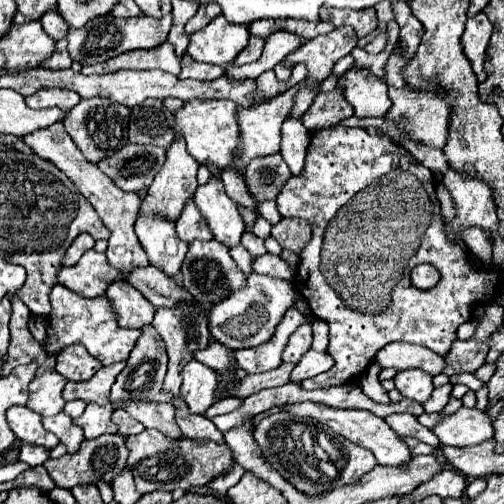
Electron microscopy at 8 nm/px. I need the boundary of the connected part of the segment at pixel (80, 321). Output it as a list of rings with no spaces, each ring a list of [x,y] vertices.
[[[55,285],[51,291],[51,315],[47,319],[47,343],[43,345],[47,353],[55,355],[59,349],[81,343],[87,347],[87,351],[101,363],[101,365],[113,365],[119,361],[127,361],[131,349],[135,347],[141,331],[139,329],[121,329],[115,319],[115,311],[111,309],[111,303],[107,303],[105,295],[85,299],[71,289],[63,285]]]

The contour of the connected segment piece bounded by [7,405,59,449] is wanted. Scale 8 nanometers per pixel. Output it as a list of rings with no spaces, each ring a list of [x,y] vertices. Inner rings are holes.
[[[15,405],[7,411],[7,423],[11,427],[11,431],[17,435],[17,439],[31,443],[31,445],[41,445],[47,449],[53,449],[59,439],[43,429],[41,423],[41,415],[33,413],[31,409],[27,409],[25,405]]]

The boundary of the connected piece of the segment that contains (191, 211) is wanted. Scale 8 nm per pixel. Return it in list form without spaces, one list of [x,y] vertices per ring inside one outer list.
[[[189,201],[177,221],[177,235],[181,237],[181,241],[191,243],[195,239],[203,239],[209,241],[213,239],[213,233],[209,231],[209,225],[205,223],[205,217],[199,213],[197,205],[193,201]]]

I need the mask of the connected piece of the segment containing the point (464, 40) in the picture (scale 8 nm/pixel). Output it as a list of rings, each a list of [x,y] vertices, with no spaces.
[[[479,13],[477,17],[467,19],[465,33],[461,37],[461,47],[477,75],[477,81],[485,81],[487,77],[483,71],[483,61],[485,61],[485,51],[487,51],[491,33],[493,33],[493,27],[485,13]]]

